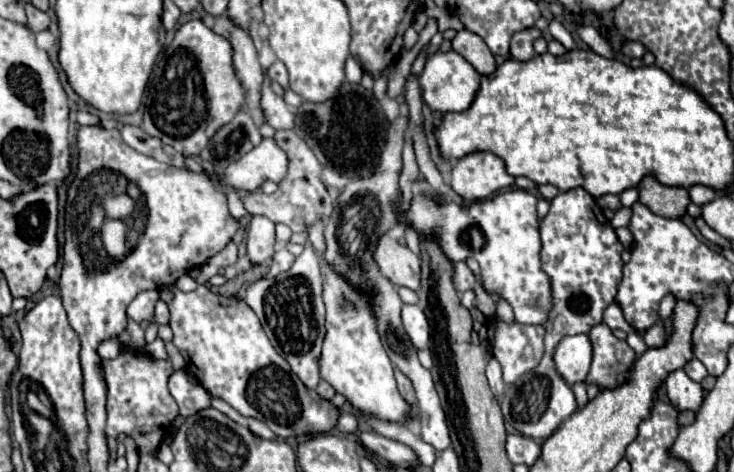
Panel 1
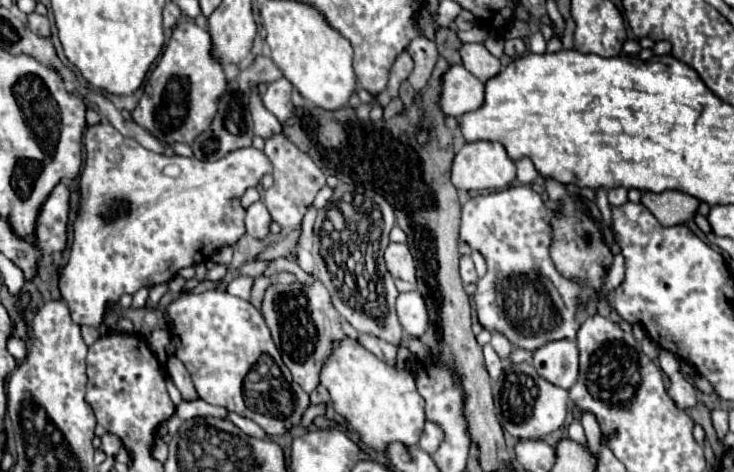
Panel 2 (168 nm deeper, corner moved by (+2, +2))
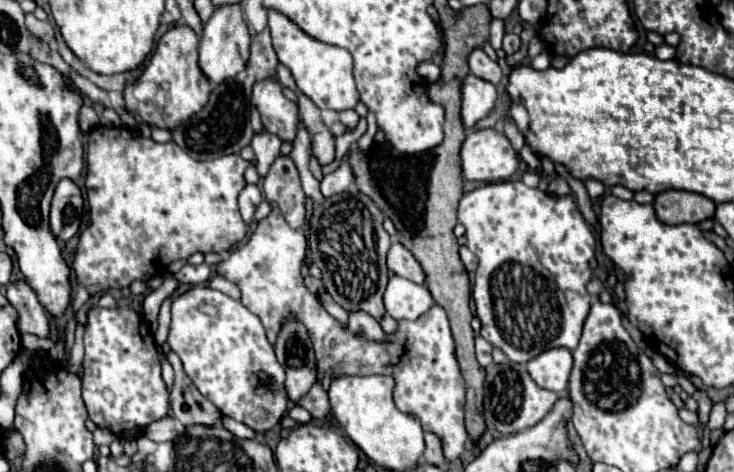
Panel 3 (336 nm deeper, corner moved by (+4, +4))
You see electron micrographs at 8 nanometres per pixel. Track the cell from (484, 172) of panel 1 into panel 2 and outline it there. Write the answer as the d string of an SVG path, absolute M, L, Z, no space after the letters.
M472 141L464 143L454 157L452 165L452 183L456 189L466 191L484 191L484 189L504 189L516 179L516 163L508 157L502 143L494 141Z

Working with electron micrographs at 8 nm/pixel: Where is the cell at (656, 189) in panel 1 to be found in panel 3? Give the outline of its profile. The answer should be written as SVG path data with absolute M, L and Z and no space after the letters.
M664 191L654 197L652 203L656 217L662 223L678 225L678 223L700 223L714 215L714 201L704 195L690 191Z

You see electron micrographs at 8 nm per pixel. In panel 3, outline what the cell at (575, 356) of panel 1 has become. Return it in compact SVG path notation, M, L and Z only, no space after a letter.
M554 347L542 351L528 363L530 377L540 387L550 389L558 395L566 393L570 371L572 371L572 353L566 347Z

